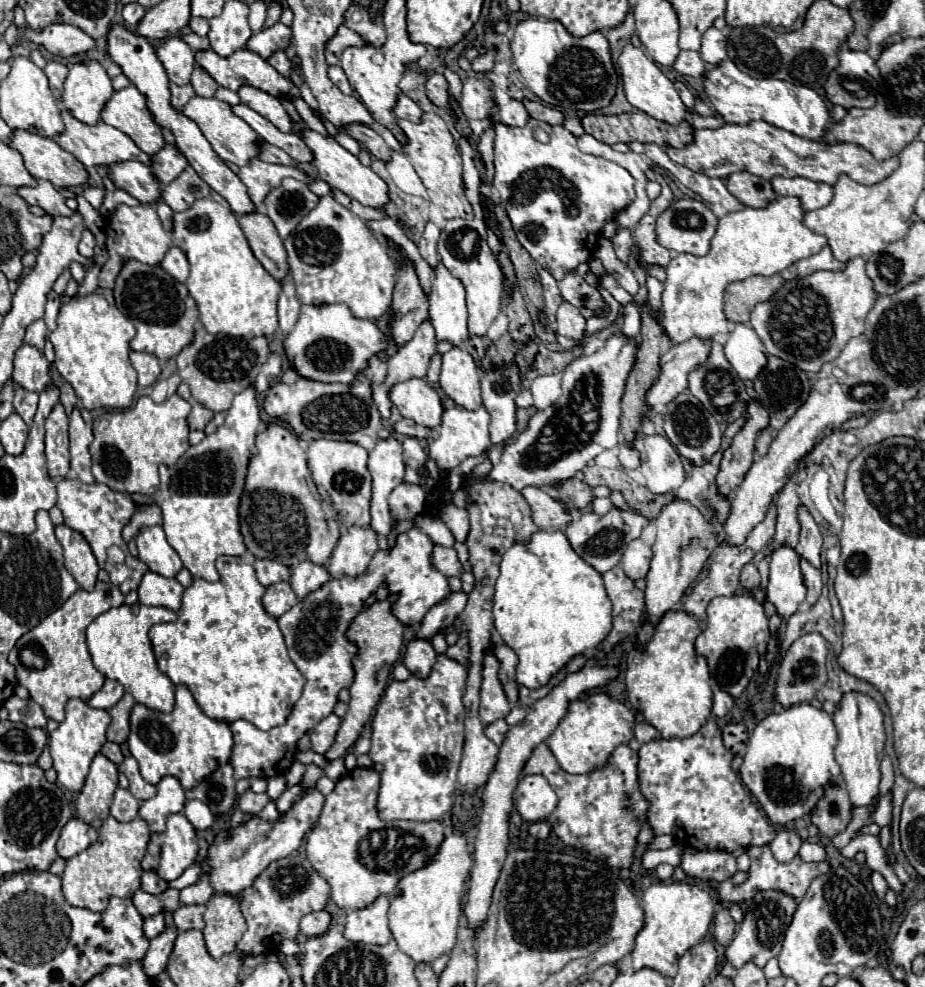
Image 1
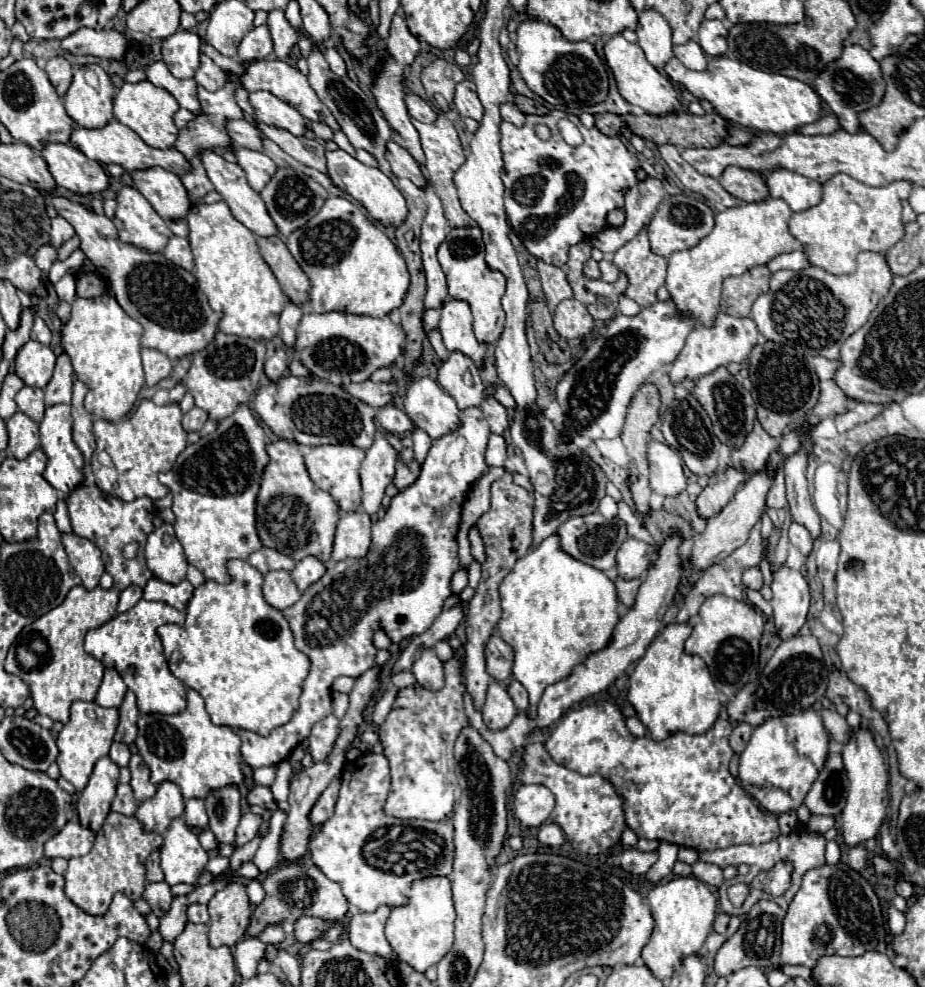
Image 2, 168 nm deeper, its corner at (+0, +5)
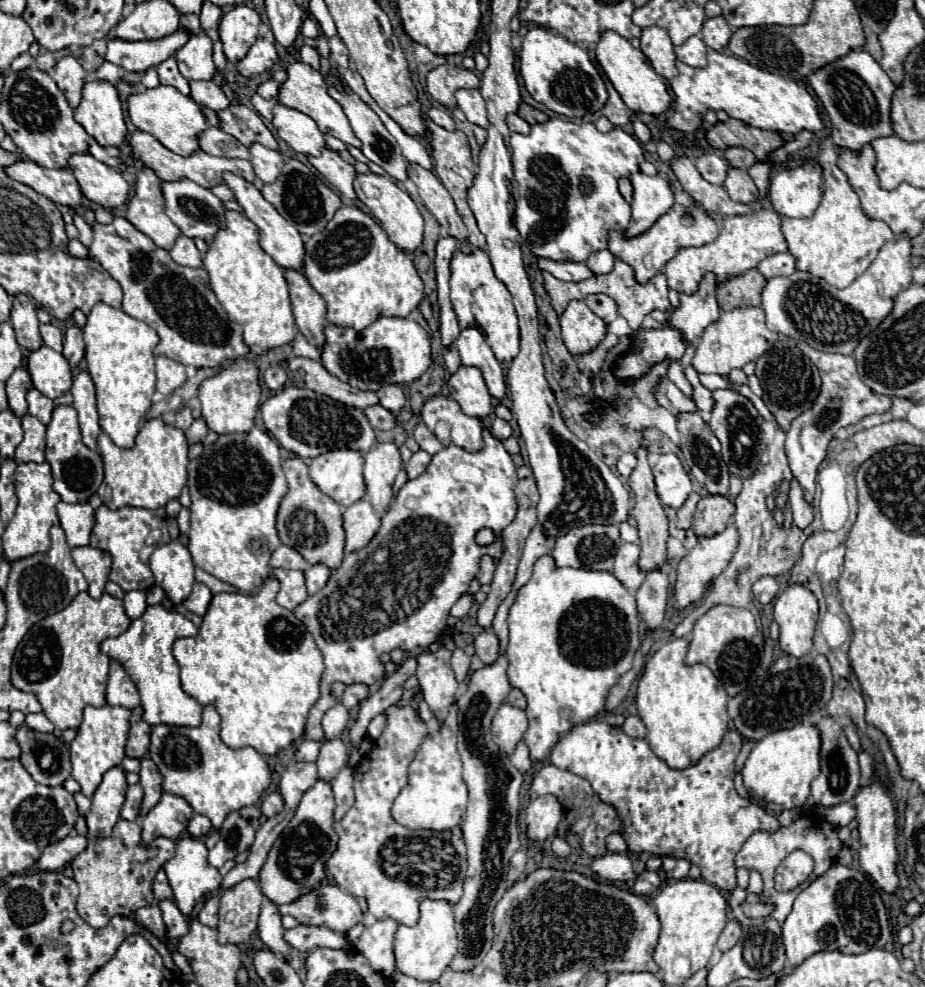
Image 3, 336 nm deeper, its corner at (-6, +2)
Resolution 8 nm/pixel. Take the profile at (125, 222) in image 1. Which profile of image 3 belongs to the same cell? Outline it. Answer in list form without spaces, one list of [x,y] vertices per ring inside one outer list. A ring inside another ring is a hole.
[[[143,168],[137,176],[135,194],[127,202],[125,218],[163,250],[171,250],[181,234],[163,212],[161,180],[149,168]]]

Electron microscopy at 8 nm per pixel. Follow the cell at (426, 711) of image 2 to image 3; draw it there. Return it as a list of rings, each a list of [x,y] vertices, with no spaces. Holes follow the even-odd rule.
[[[453,702],[453,706],[449,708],[449,716],[443,720],[439,732],[425,736],[423,744],[417,748],[415,760],[409,764],[409,782],[399,792],[399,796],[395,798],[391,814],[399,824],[403,824],[411,830],[421,830],[421,828],[449,830],[449,828],[455,828],[461,822],[465,806],[467,806],[467,786],[461,778],[461,760],[459,760],[459,754],[457,754],[457,704]]]

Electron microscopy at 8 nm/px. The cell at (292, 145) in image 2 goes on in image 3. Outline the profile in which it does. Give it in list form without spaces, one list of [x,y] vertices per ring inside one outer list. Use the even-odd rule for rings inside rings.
[[[323,148],[321,156],[307,156],[309,164],[313,164],[327,180],[331,186],[335,186],[341,194],[347,198],[357,198],[353,192],[353,178],[355,178],[355,168],[345,162],[337,152]]]

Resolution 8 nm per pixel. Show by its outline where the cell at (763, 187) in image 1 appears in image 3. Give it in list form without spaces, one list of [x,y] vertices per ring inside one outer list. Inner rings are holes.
[[[731,168],[727,172],[727,180],[723,186],[727,188],[731,200],[743,202],[743,204],[755,202],[757,194],[759,194],[753,178],[747,174],[747,170],[741,170],[741,168]]]

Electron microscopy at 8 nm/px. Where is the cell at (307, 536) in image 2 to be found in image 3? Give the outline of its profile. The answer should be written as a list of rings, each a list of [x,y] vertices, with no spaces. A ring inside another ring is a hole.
[[[287,458],[283,462],[283,472],[287,478],[287,494],[281,500],[277,512],[277,532],[285,546],[295,548],[309,564],[325,564],[329,568],[341,566],[345,532],[341,522],[341,506],[335,500],[329,500],[309,478],[309,466],[299,458]]]

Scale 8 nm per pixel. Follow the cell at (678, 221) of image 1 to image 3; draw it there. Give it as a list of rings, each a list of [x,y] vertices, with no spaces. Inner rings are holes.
[[[673,204],[671,210],[667,214],[663,214],[645,234],[635,236],[635,238],[623,238],[621,232],[611,232],[609,234],[609,252],[621,260],[625,260],[627,264],[633,266],[635,270],[635,278],[637,282],[647,282],[649,278],[653,278],[655,274],[659,274],[663,270],[663,266],[679,252],[679,248],[689,248],[689,246],[703,246],[709,244],[717,238],[719,234],[719,226],[715,224],[715,220],[703,212],[697,206],[681,206],[681,204]]]

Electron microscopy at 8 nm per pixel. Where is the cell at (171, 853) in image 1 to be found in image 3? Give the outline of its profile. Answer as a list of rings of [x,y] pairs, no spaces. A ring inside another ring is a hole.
[[[183,836],[177,840],[177,850],[175,850],[175,856],[163,866],[163,870],[167,872],[167,878],[169,878],[169,884],[173,888],[173,900],[177,904],[177,908],[189,916],[189,912],[193,910],[193,904],[197,900],[201,900],[207,892],[215,890],[221,886],[221,874],[217,868],[209,866],[207,862],[207,848],[205,844],[199,840],[199,838],[193,838],[193,836]]]

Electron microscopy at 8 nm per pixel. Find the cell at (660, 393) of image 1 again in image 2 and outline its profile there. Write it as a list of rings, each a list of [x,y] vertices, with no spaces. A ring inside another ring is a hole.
[[[719,313],[719,315],[713,319],[713,325],[711,325],[711,327],[697,325],[697,327],[689,333],[683,351],[681,351],[679,357],[671,363],[671,369],[669,369],[671,381],[677,385],[677,383],[681,383],[685,377],[699,379],[699,377],[711,373],[711,371],[715,371],[715,369],[721,367],[721,365],[747,361],[751,349],[757,345],[757,337],[759,337],[759,331],[757,331],[757,325],[755,325],[755,321],[753,321],[751,317],[731,317],[731,315],[727,315],[727,313]]]

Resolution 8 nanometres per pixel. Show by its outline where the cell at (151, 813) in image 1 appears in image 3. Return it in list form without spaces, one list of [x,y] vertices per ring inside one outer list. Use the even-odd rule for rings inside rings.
[[[165,792],[159,800],[159,804],[143,818],[143,840],[151,842],[159,836],[177,840],[189,824],[189,818],[193,818],[193,808],[187,804],[185,798]]]

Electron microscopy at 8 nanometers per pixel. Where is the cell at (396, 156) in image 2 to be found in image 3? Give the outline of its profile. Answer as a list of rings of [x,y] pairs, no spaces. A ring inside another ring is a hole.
[[[409,164],[407,174],[415,182],[417,192],[421,196],[423,204],[439,220],[439,224],[443,226],[443,230],[449,236],[455,236],[455,238],[465,240],[467,238],[465,224],[463,224],[461,216],[457,214],[455,204],[453,204],[453,198],[447,192],[447,188],[441,184],[441,180],[431,170],[425,170],[419,164]]]

